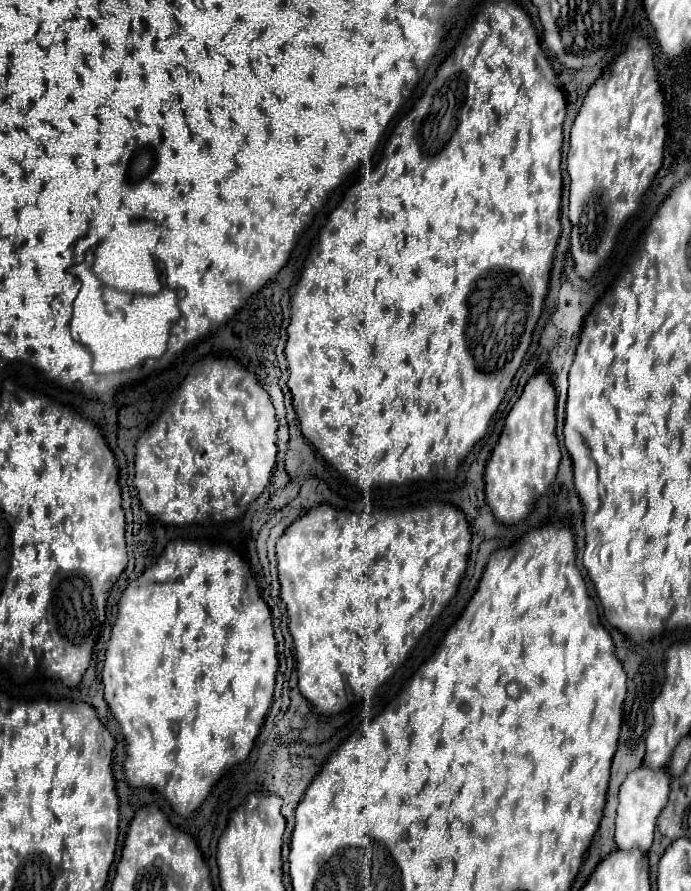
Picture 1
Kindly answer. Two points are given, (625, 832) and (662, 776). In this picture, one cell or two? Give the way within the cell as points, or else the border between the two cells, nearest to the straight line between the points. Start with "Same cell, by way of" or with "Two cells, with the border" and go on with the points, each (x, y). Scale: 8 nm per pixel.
Same cell, by way of (640, 798)

